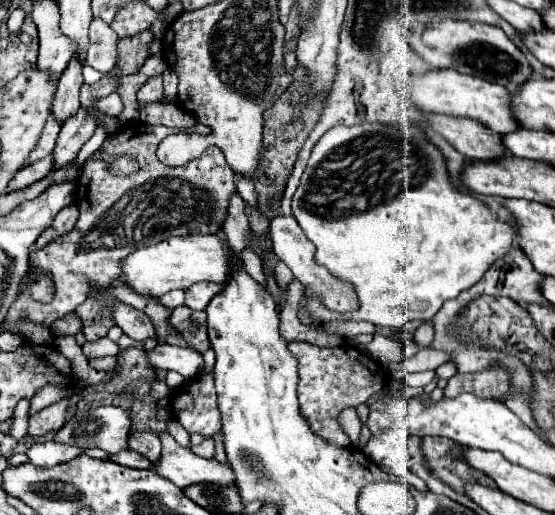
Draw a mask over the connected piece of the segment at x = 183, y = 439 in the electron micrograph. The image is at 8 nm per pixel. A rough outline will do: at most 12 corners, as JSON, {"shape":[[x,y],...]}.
{"shape":[[168,419],[168,433],[180,445],[190,445],[190,433]]}

